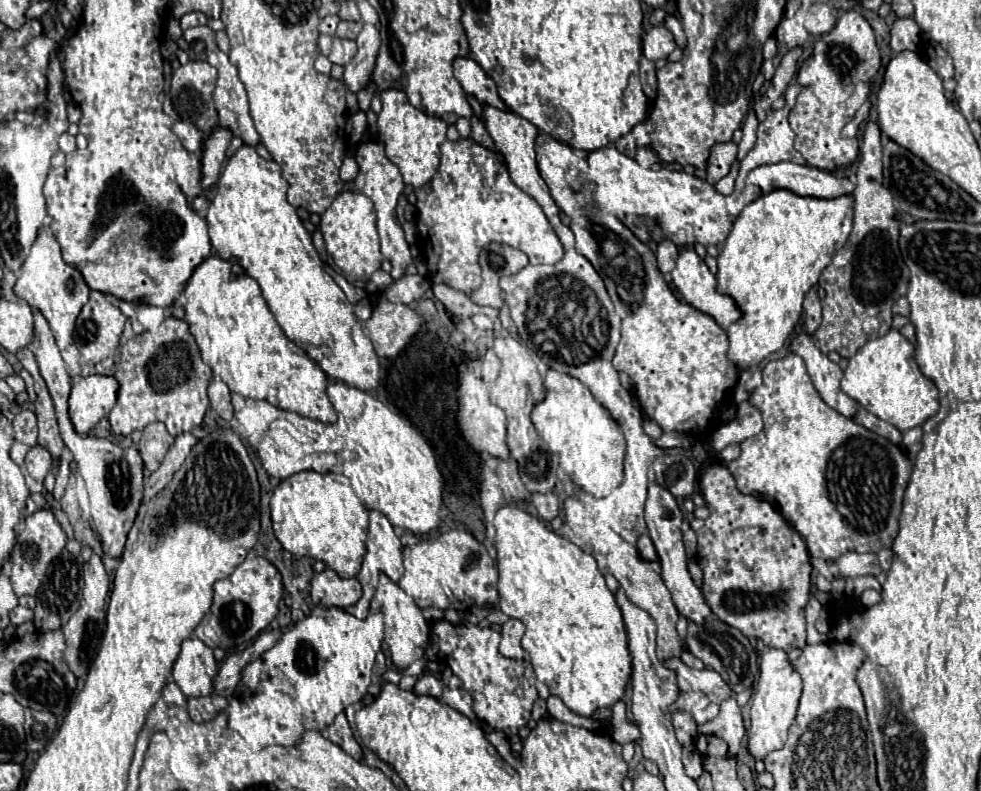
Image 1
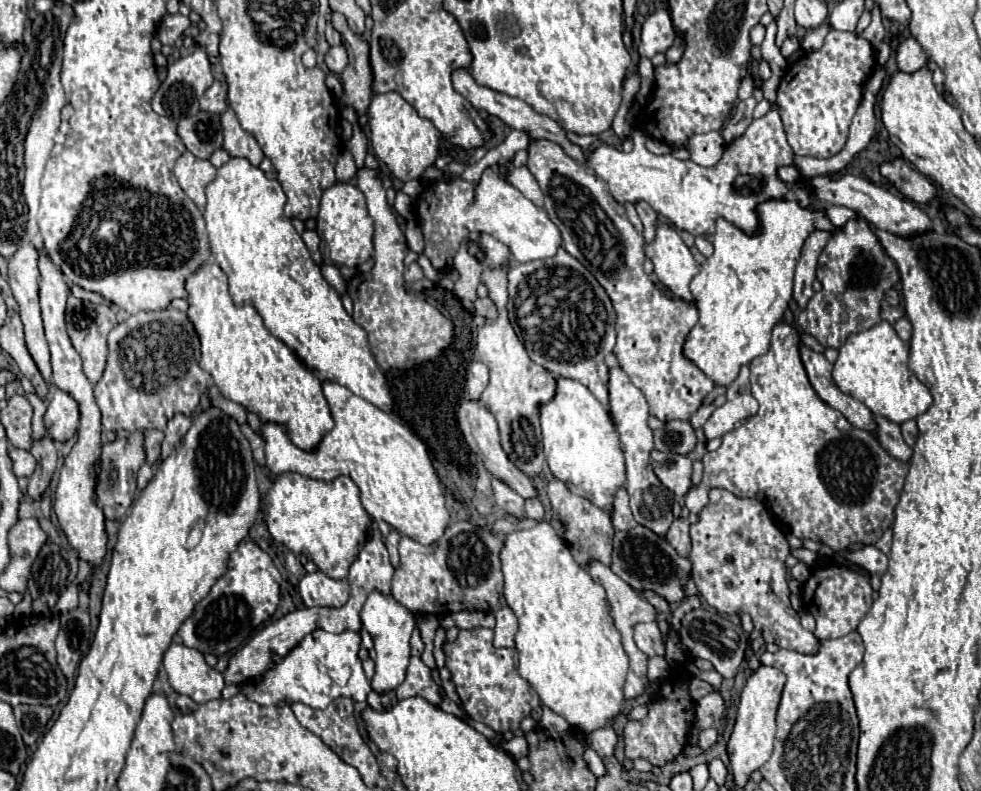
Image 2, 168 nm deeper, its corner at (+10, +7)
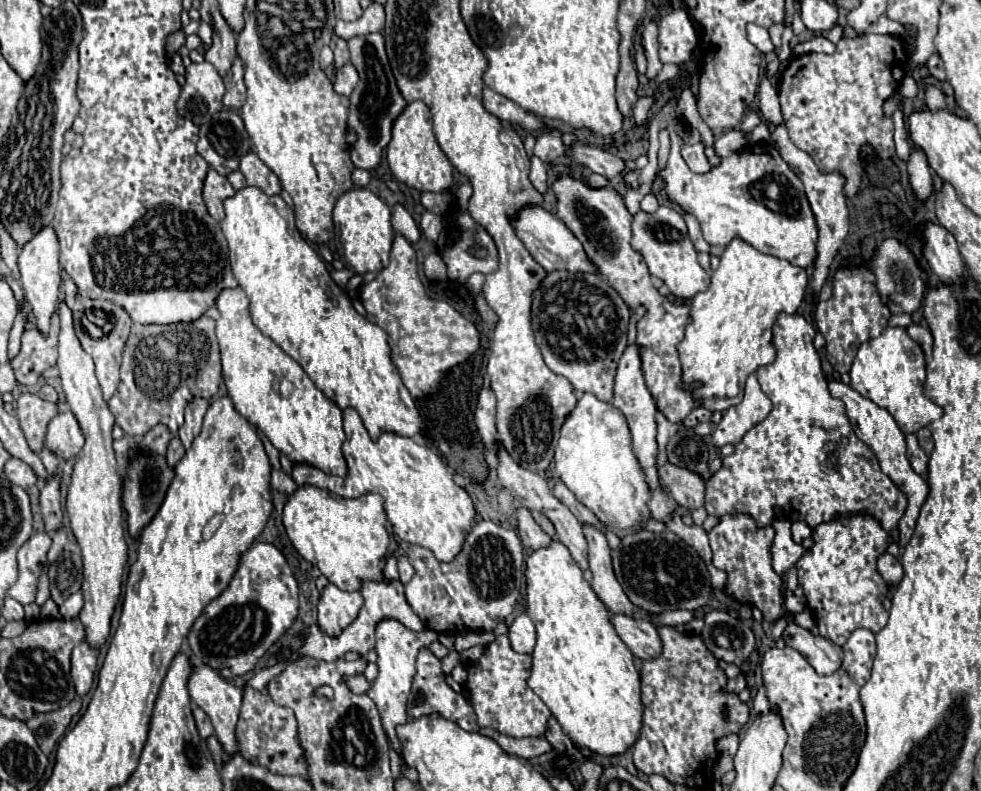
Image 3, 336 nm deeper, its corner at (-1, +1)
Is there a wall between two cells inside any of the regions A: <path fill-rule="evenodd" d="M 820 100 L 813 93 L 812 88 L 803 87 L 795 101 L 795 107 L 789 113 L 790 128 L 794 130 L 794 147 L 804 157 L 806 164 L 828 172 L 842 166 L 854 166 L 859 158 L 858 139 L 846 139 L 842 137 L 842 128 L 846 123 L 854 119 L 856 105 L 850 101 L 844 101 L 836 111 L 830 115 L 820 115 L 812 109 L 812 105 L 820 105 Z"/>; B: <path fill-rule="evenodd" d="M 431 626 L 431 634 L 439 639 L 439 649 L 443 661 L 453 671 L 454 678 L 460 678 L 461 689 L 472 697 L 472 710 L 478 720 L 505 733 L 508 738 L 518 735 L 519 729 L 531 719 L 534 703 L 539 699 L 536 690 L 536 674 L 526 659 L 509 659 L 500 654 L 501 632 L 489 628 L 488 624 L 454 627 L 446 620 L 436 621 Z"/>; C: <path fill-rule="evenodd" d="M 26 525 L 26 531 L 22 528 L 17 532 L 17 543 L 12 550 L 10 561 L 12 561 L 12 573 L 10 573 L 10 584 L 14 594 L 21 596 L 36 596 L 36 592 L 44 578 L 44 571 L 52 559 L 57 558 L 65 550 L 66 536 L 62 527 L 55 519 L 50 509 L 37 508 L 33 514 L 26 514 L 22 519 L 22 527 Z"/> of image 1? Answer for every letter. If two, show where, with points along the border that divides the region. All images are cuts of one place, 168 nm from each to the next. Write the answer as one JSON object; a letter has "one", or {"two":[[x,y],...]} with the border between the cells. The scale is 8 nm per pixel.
{"A":"one","B":"one","C":"one"}

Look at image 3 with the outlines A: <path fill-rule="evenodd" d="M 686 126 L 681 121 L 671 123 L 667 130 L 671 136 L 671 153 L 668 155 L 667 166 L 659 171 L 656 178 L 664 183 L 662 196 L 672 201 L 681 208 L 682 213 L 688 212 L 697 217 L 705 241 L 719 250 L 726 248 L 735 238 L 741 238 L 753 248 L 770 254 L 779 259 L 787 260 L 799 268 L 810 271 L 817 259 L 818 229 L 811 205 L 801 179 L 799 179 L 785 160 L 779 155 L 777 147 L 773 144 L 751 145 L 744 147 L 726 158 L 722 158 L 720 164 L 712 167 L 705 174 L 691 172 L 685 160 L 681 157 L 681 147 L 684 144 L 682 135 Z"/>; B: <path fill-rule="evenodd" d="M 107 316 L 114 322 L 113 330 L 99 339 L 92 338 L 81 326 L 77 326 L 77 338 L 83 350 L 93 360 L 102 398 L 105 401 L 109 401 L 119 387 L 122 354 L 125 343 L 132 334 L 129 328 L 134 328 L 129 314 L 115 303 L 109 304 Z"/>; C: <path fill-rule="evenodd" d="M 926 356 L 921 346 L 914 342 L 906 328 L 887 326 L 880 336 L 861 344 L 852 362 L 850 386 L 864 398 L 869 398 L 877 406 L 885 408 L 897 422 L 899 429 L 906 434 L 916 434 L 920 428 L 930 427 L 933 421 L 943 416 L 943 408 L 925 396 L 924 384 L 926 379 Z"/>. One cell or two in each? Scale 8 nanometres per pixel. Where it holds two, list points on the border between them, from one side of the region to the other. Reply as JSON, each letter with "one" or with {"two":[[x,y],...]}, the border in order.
{"A":"one","B":"one","C":"one"}

